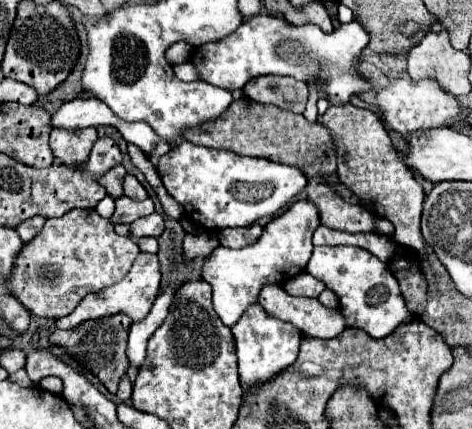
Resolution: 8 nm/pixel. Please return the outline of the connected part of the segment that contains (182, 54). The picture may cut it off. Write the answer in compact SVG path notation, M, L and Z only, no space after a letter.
M174 43L166 49L166 61L170 65L180 65L190 59L190 53L192 53L192 47L188 43Z

